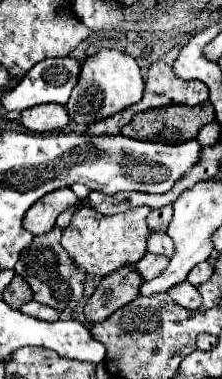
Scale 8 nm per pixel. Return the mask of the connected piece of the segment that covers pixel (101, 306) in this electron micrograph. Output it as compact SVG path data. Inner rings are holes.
M127 265L119 271L103 277L97 291L89 297L83 307L83 315L89 323L101 323L111 313L115 313L125 303L133 301L139 295L139 287L143 285L139 273Z

